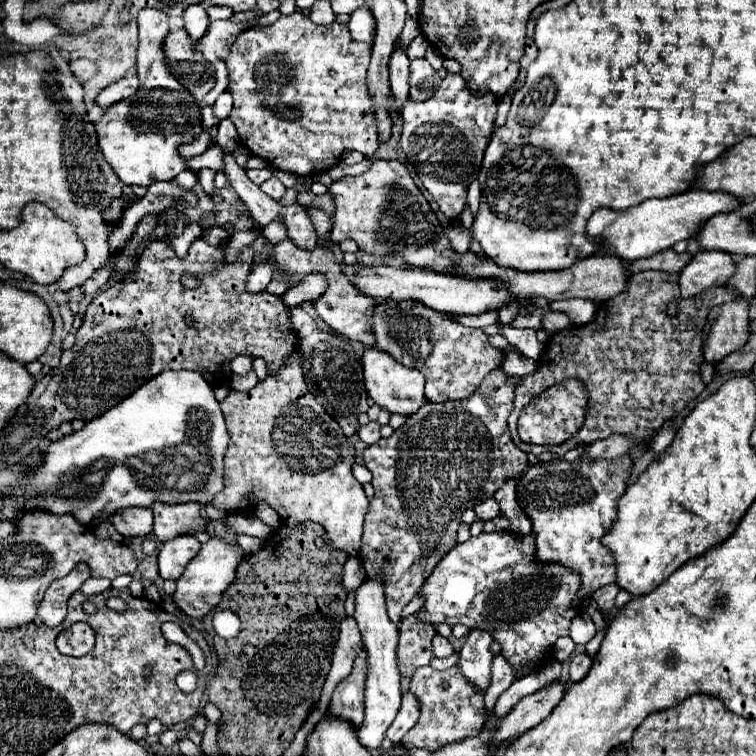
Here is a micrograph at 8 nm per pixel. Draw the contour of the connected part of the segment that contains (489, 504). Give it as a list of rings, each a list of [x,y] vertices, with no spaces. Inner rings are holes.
[[[486,499],[486,501],[478,503],[474,507],[474,511],[476,511],[478,519],[482,519],[482,521],[490,521],[490,519],[494,519],[494,517],[500,515],[500,507],[498,507],[496,499]]]

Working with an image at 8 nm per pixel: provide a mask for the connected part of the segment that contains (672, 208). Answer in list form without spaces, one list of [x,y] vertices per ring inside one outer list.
[[[690,189],[686,193],[664,197],[664,199],[646,199],[644,203],[630,207],[626,211],[606,211],[598,209],[588,221],[588,235],[600,237],[604,241],[604,251],[610,251],[622,257],[626,263],[654,255],[656,251],[664,251],[682,239],[692,239],[704,227],[704,223],[718,215],[736,211],[742,201],[724,191],[706,191],[706,189]]]

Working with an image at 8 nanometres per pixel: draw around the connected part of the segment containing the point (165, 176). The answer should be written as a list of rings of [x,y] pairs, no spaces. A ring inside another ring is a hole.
[[[146,7],[138,13],[138,27],[140,27],[138,95],[142,99],[148,99],[148,103],[144,101],[114,103],[96,123],[96,131],[100,149],[106,161],[120,177],[120,181],[126,185],[148,187],[156,181],[172,181],[180,171],[188,169],[188,163],[184,157],[180,157],[178,147],[198,139],[198,135],[202,133],[202,119],[194,117],[200,115],[200,105],[196,103],[196,99],[168,71],[166,55],[162,49],[164,37],[168,35],[168,15],[164,15],[164,11]]]

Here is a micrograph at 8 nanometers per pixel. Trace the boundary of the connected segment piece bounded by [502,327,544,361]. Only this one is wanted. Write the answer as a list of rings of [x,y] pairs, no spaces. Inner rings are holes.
[[[504,327],[502,335],[524,355],[532,359],[540,359],[544,351],[544,343],[538,341],[538,335],[534,329],[514,329],[514,327]]]

